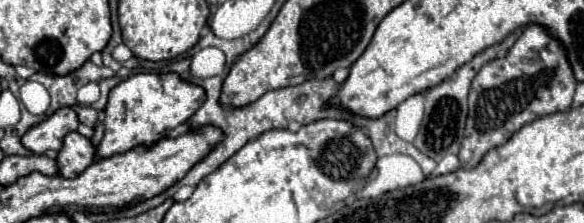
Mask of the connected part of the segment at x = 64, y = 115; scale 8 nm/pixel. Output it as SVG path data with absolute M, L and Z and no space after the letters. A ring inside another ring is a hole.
M60 108L40 124L32 126L22 136L22 146L34 154L46 154L50 150L58 152L62 148L62 140L68 132L78 128L78 118L72 108Z

